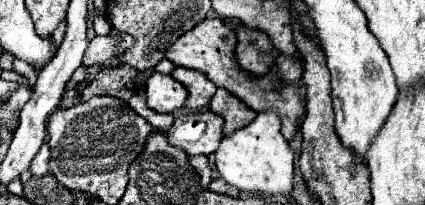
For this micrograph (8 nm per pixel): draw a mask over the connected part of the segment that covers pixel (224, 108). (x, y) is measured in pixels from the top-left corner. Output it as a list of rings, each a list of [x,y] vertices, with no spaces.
[[[218,88],[216,94],[212,96],[210,110],[220,114],[226,120],[224,134],[238,130],[240,126],[248,126],[248,122],[252,122],[252,118],[256,118],[256,112],[252,108],[248,108],[240,98],[236,98],[234,94],[230,94],[224,88]]]

